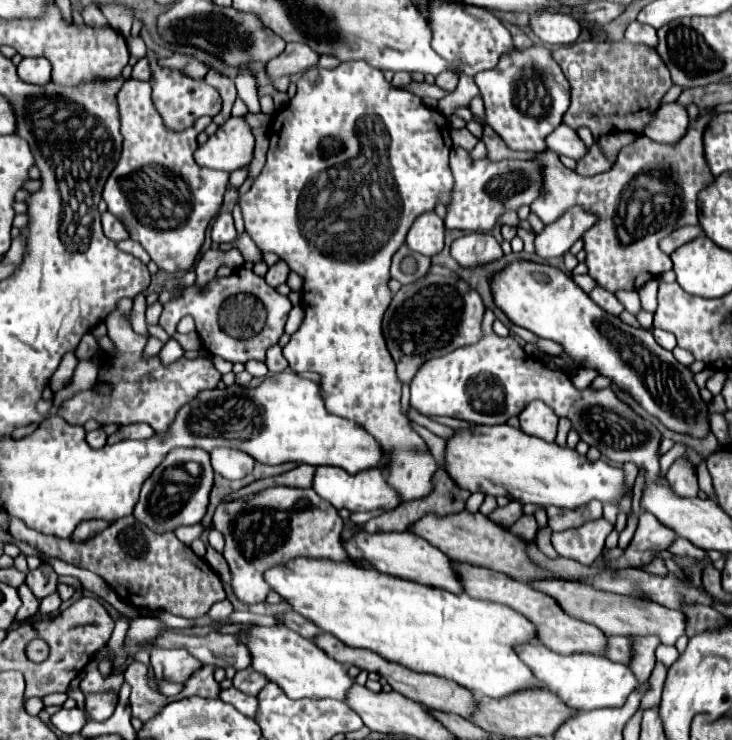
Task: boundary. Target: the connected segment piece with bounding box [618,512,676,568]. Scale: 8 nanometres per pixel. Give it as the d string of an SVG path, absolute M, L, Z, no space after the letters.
M642 512L640 524L636 528L636 534L626 548L626 554L622 556L624 564L618 564L618 568L638 568L642 564L652 562L652 554L666 550L674 542L676 534L670 532L664 524L656 520L650 512Z

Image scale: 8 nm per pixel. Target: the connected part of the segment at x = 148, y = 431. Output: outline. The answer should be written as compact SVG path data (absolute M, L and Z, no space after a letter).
M132 424L132 426L120 426L116 436L110 436L108 444L114 444L114 440L148 440L154 436L154 430L148 424Z

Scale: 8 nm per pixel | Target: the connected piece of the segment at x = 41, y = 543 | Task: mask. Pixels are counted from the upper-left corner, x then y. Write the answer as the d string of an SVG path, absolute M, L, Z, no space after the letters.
M124 516L98 536L79 543L44 535L14 517L10 517L8 530L18 540L40 550L46 556L43 562L48 557L55 557L98 574L116 590L122 602L136 608L162 608L174 616L196 620L204 616L212 604L226 598L222 580L204 558L196 556L190 546L182 544L174 532L156 534L150 528L144 528L144 524L138 528L138 520L134 516Z

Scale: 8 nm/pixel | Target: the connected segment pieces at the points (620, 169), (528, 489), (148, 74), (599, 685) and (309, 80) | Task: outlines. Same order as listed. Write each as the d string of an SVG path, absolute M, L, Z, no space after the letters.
M710 112L700 114L700 118L688 126L688 136L684 136L684 140L680 142L680 148L664 148L664 144L656 144L654 140L640 136L640 140L634 140L632 144L620 150L614 166L608 172L594 174L594 176L580 176L564 168L558 156L552 150L546 150L540 156L540 160L548 164L548 172L544 172L544 196L540 196L540 200L536 200L536 204L532 204L530 210L544 224L552 224L554 220L558 220L564 212L568 212L574 206L580 206L586 212L594 214L596 224L588 228L582 236L588 274L596 280L596 284L600 284L602 288L608 288L614 294L618 290L638 292L646 282L658 278L666 270L672 270L672 260L668 254L660 250L660 240L672 234L680 226L698 224L698 194L704 188L708 188L712 180L716 180L708 172L708 166L704 164L702 132L708 120L710 120Z
M508 424L500 426L474 426L472 432L458 430L454 438L448 440L446 446L446 466L448 474L462 484L462 488L470 492L484 492L488 496L506 496L520 504L536 504L536 506L558 506L576 510L586 506L592 500L600 500L602 504L616 504L626 496L628 488L624 484L624 470L612 466L604 458L590 462L586 456L580 456L572 448L562 448L556 442L546 442L536 436L524 434L520 428L512 428Z
M140 58L134 64L132 78L138 78L138 80L150 80L152 78L152 68L150 68L150 60L148 58Z
M524 644L516 650L532 668L534 676L538 676L538 680L544 682L550 692L558 694L568 706L580 708L580 712L596 708L620 708L632 692L638 690L640 694L646 694L650 688L650 682L640 682L628 666L616 664L604 656L560 656L542 644Z
M366 60L342 62L340 66L336 66L332 70L324 70L324 68L314 66L308 72L300 74L296 86L298 86L296 96L288 102L288 108L282 110L282 112L276 112L272 116L268 160L266 160L262 172L254 180L252 188L246 194L238 196L236 204L240 206L244 226L246 226L246 234L256 242L256 246L262 252L278 254L288 264L288 268L304 280L302 308L304 308L306 316L304 316L304 322L300 324L300 328L292 334L290 342L284 346L284 358L288 360L290 368L296 374L306 372L306 370L318 372L322 376L320 390L324 392L324 402L326 402L328 412L332 412L336 416L342 416L342 418L352 418L360 424L364 424L366 428L370 428L370 432L382 442L384 452L388 454L388 482L394 488L400 488L400 492L404 492L404 500L424 498L434 490L434 474L438 470L438 464L436 464L434 456L430 454L428 446L424 444L424 440L408 426L410 420L400 410L400 382L396 380L396 366L394 366L394 360L392 360L392 356L386 348L384 336L382 336L382 316L384 316L384 312L386 312L386 308L392 300L392 292L388 290L388 280L390 280L390 260L392 260L394 252L404 244L410 226L414 224L414 220L420 214L432 212L436 208L436 204L448 206L452 202L454 178L452 178L450 164L448 164L448 154L452 150L450 124L448 124L444 114L432 112L430 108L424 108L422 100L418 96L414 96L412 92L392 88L384 80L382 70L372 68Z

